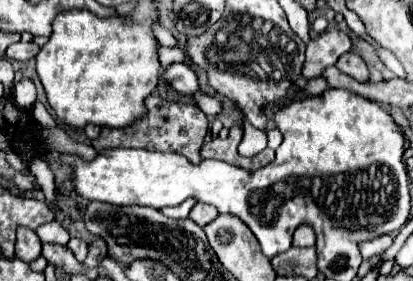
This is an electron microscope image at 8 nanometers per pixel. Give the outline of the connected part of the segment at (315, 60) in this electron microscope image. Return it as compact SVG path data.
M327 30L319 34L307 44L301 74L307 80L317 78L327 66L333 66L341 54L349 52L351 46L353 46L351 38L341 30Z

